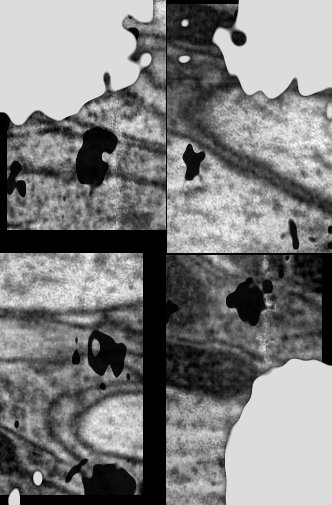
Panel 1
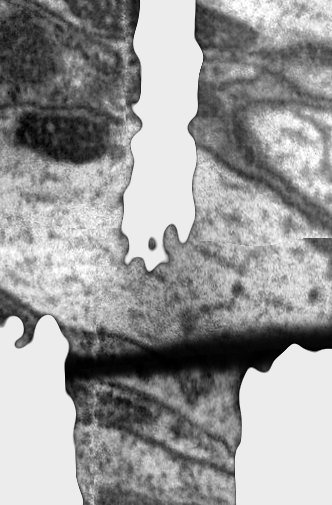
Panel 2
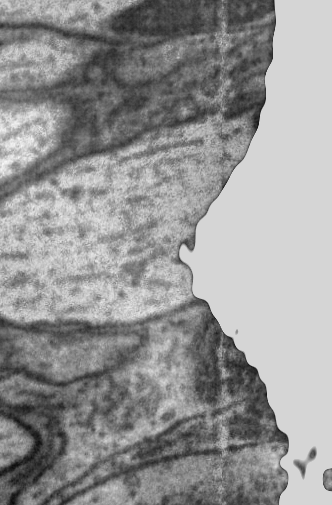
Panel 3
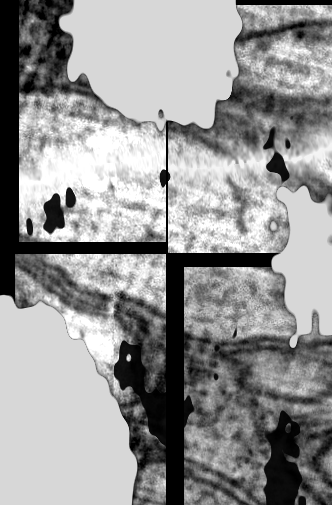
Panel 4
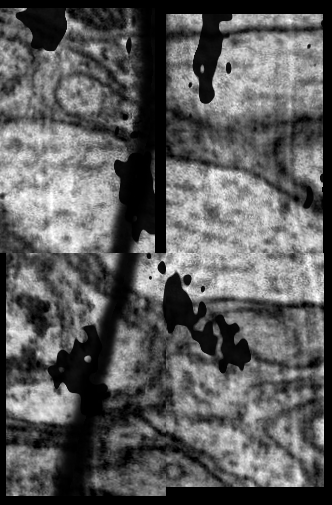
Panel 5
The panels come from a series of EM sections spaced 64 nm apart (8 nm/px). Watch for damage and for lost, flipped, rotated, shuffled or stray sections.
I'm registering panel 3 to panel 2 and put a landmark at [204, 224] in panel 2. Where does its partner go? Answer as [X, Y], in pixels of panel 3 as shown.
[144, 196]

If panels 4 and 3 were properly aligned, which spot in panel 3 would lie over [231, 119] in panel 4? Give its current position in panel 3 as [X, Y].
[113, 116]

